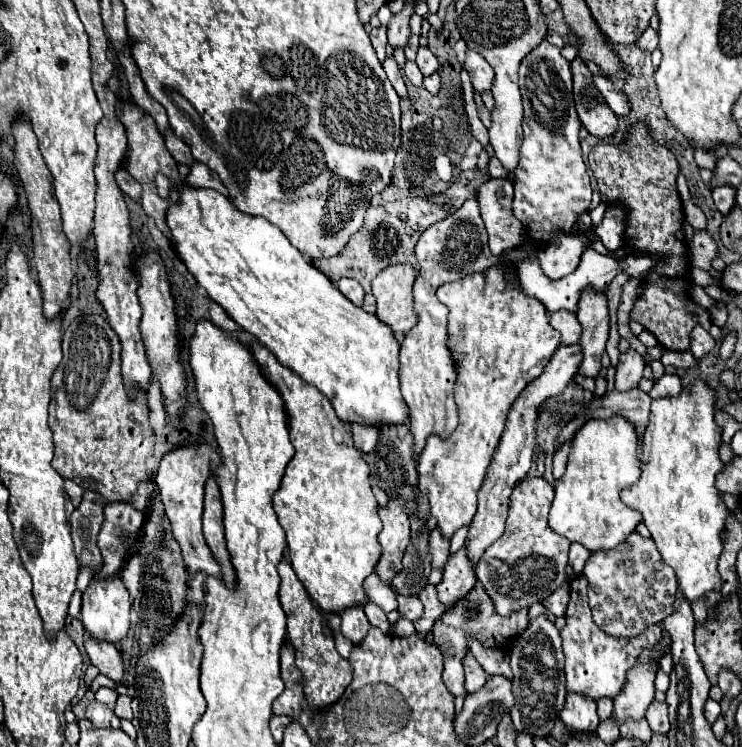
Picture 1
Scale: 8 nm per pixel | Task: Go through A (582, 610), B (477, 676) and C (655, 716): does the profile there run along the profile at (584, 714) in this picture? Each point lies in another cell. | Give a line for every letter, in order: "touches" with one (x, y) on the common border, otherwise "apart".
A: touches (582, 695)
B: apart
C: apart

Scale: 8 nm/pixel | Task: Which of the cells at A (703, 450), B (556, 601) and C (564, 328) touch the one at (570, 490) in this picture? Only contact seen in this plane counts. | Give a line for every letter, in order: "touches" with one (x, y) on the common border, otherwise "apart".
A: touches (630, 485)
B: apart
C: apart

